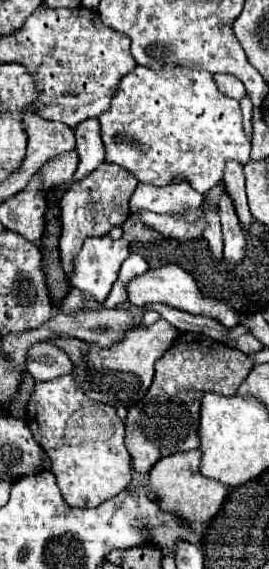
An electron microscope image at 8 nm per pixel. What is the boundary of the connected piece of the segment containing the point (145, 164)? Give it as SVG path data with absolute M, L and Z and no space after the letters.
M137 65L129 75L121 79L119 91L115 93L111 107L98 119L101 138L105 143L107 163L125 167L129 173L135 175L139 183L163 187L171 183L173 177L187 175L191 187L197 193L205 195L211 187L215 187L223 179L223 167L229 159L249 163L251 141L243 131L239 101L219 93L213 75L207 71L193 71L187 67L153 71L149 67Z

